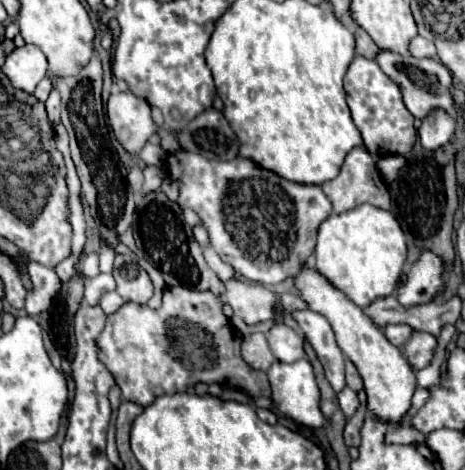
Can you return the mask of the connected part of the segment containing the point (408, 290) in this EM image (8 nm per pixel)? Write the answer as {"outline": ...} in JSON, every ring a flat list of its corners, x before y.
{"outline":[[425,250,423,256,407,270,407,282,397,290,397,300,403,308,427,304,445,286,445,270,439,256]]}

